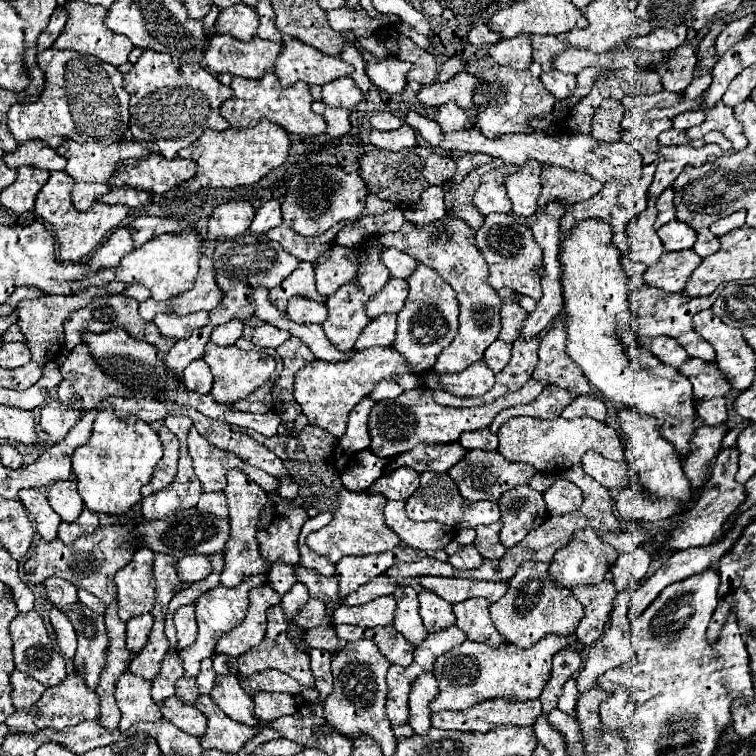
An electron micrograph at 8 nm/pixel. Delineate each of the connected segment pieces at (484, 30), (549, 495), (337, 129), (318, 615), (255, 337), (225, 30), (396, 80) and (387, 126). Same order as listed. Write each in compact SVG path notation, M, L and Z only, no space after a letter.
M482 24L482 26L476 26L476 28L470 30L468 40L474 46L490 46L490 44L496 44L500 40L500 34L498 32L492 32L488 26Z
M558 476L556 482L550 486L550 490L544 492L544 500L546 500L546 508L552 516L564 516L564 514L578 510L578 506L582 504L582 494L580 494L578 486L570 484Z
M314 102L312 110L324 116L326 120L326 134L330 136L344 136L350 130L350 112L346 108L330 108L322 102Z
M308 598L308 602L294 617L294 622L304 630L309 630L316 626L330 624L330 614L326 612L326 606L320 598Z
M260 324L260 326L254 328L250 340L260 348L278 348L288 338L290 338L290 334L286 334L284 330L278 330L270 324Z
M234 4L222 10L216 20L218 34L228 34L242 42L252 40L256 36L256 28L258 28L256 10L246 4Z
M384 58L378 64L366 64L366 74L374 82L374 86L382 92L396 94L406 86L406 72L410 70L410 62L402 62L398 58Z
M376 112L370 124L374 130L398 130L402 126L402 120L392 112Z

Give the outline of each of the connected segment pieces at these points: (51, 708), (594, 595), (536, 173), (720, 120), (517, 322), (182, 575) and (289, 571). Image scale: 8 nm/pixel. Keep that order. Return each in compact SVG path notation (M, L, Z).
M72 670L68 674L66 680L62 680L58 686L46 688L46 692L42 694L42 698L36 702L36 706L32 706L30 710L16 710L8 720L8 732L10 734L34 734L38 730L44 728L54 728L54 730L64 730L68 726L76 726L78 722L84 720L96 720L98 718L98 710L100 710L100 702L94 690L90 690L84 682L84 676L78 670Z
M602 580L594 586L574 586L572 592L586 610L586 616L580 620L574 634L582 644L590 646L600 638L604 624L608 622L616 590L610 580Z
M526 162L518 174L506 178L508 198L512 200L512 212L516 216L528 218L538 210L538 196L542 188L540 172L542 166L538 166L538 162Z
M720 102L718 106L706 110L706 122L686 130L686 134L688 134L690 140L696 140L696 138L702 138L710 130L720 130L732 142L734 150L742 150L748 144L742 124L736 120L734 110L730 106L726 106L724 102Z
M502 302L500 306L500 322L502 322L502 328L500 328L500 334L498 338L502 342L514 342L518 336L520 336L520 330L522 330L522 320L526 318L526 310L520 308L518 302Z
M184 556L182 560L178 560L176 568L178 578L188 584L204 580L210 574L210 562L206 556Z
M274 564L270 574L268 574L268 586L278 592L280 596L286 594L286 590L290 590L296 582L296 576L294 576L294 568L292 566L286 566L286 564Z

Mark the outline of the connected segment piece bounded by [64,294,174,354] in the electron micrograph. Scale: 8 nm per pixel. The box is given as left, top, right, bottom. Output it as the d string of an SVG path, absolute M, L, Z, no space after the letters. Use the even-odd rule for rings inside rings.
M104 294L104 296L96 296L92 302L88 302L84 308L68 314L66 322L64 322L64 334L66 334L66 348L72 350L74 346L78 346L82 342L82 330L94 330L94 332L106 332L112 328L126 328L130 336L138 338L138 340L146 340L152 346L156 346L162 354L168 352L168 348L174 342L166 342L166 338L162 338L162 334L158 334L158 328L154 326L154 322L144 322L138 314L138 302L134 298L126 298L122 294Z

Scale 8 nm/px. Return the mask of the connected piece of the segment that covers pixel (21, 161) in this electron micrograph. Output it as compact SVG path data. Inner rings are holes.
M28 140L16 148L16 152L4 154L4 162L8 168L20 168L20 166L34 166L44 170L64 170L66 158L58 156L56 150L52 150L42 140Z

